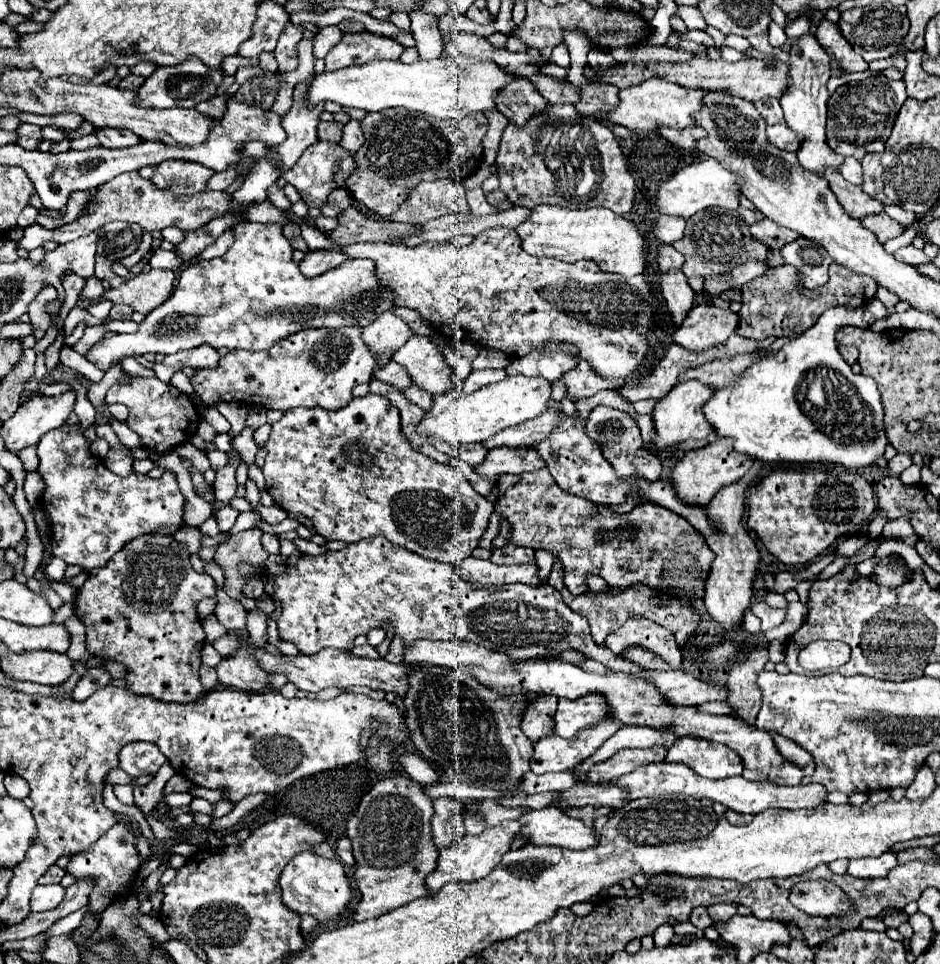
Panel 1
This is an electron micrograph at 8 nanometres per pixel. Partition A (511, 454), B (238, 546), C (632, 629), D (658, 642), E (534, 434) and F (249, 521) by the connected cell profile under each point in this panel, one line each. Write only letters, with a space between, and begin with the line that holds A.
A
B
C D
E
F

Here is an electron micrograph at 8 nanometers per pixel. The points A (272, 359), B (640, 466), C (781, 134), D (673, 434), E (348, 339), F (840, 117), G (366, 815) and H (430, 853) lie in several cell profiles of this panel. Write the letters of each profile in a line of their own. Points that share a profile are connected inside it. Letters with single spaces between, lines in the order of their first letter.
A E
B
C
D
F
G H

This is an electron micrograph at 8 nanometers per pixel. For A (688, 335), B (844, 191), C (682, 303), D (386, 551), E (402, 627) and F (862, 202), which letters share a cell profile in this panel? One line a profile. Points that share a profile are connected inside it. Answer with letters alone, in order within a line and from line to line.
A
B F
C
D E

